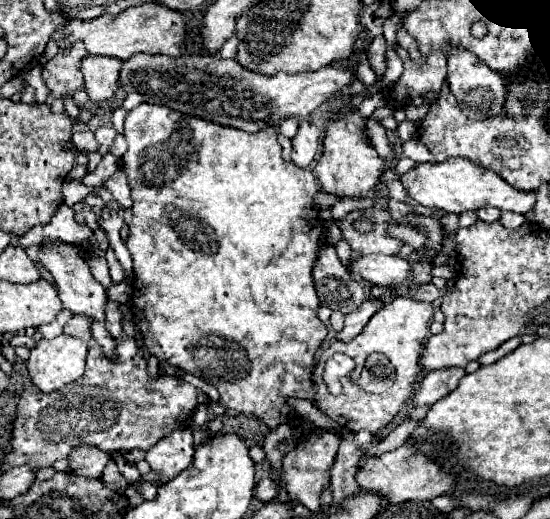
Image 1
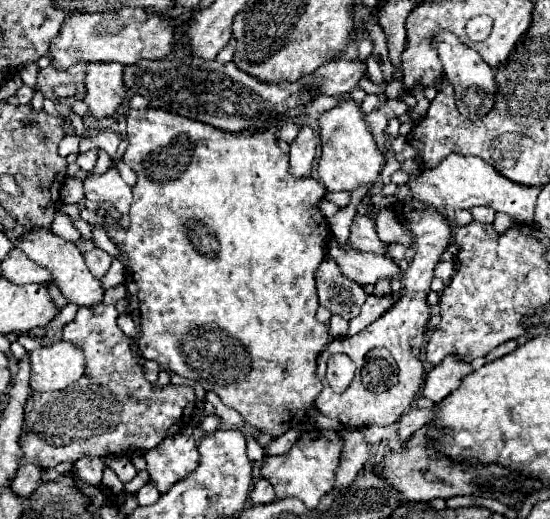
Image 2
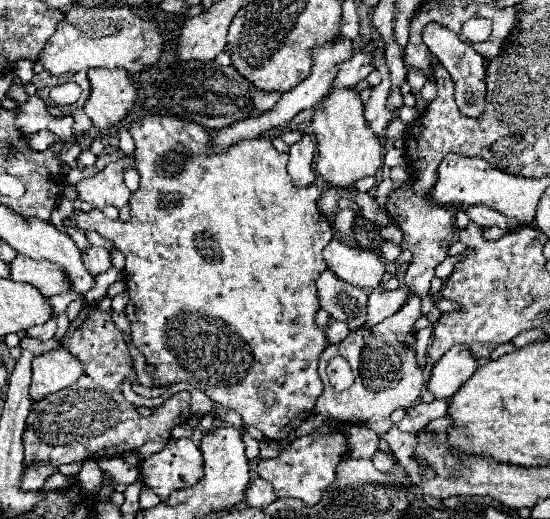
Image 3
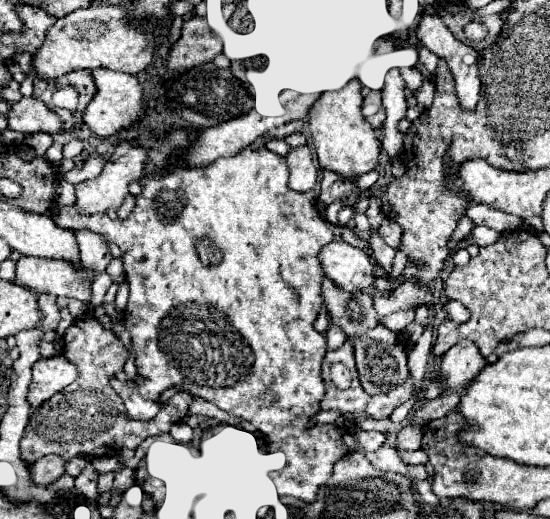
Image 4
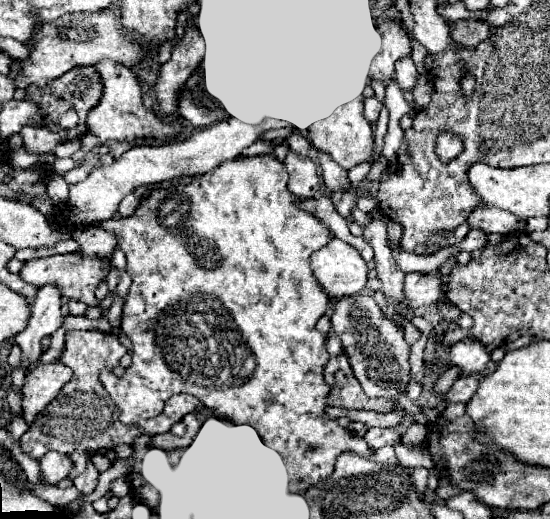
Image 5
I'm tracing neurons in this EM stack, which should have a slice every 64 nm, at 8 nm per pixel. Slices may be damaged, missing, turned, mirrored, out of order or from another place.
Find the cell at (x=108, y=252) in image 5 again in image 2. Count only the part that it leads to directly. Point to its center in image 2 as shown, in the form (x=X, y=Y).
(x=99, y=263)

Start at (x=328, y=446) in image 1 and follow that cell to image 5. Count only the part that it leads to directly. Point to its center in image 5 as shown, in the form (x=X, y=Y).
(x=223, y=304)

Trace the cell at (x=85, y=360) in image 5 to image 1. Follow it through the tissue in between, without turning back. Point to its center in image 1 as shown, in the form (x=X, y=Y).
(x=116, y=404)

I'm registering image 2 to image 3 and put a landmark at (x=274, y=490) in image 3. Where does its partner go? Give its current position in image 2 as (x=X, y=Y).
(x=274, y=490)

